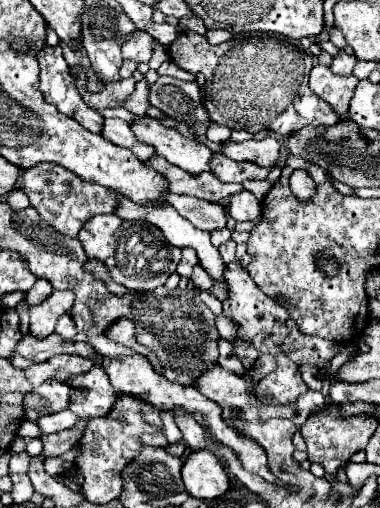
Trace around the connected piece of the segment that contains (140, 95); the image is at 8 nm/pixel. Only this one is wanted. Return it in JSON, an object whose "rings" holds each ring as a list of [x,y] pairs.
{"rings":[[[140,80],[138,84],[136,84],[136,92],[130,96],[130,100],[128,100],[128,110],[130,112],[134,112],[134,114],[140,114],[140,116],[144,116],[146,114],[146,110],[148,110],[148,84],[146,84],[146,80]]]}

